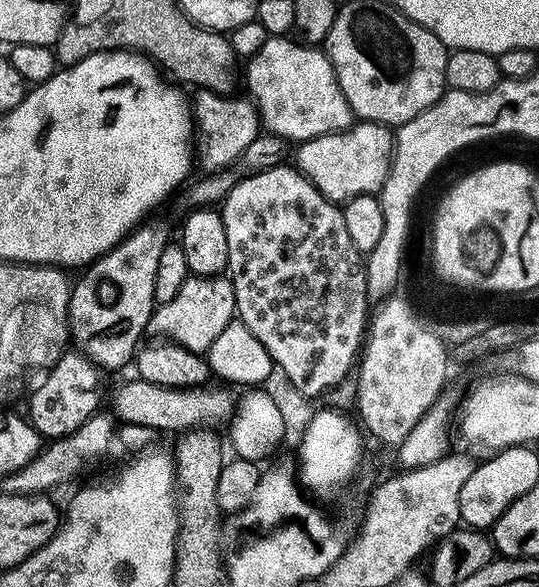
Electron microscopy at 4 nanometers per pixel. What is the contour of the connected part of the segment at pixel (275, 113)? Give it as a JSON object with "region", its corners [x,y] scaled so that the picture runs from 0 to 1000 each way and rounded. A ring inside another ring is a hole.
{"region":[[[501,61],[455,114],[451,138],[458,141],[460,164],[477,182],[482,211],[497,228],[560,244],[653,211],[649,179],[597,82],[558,75],[534,61]]]}

